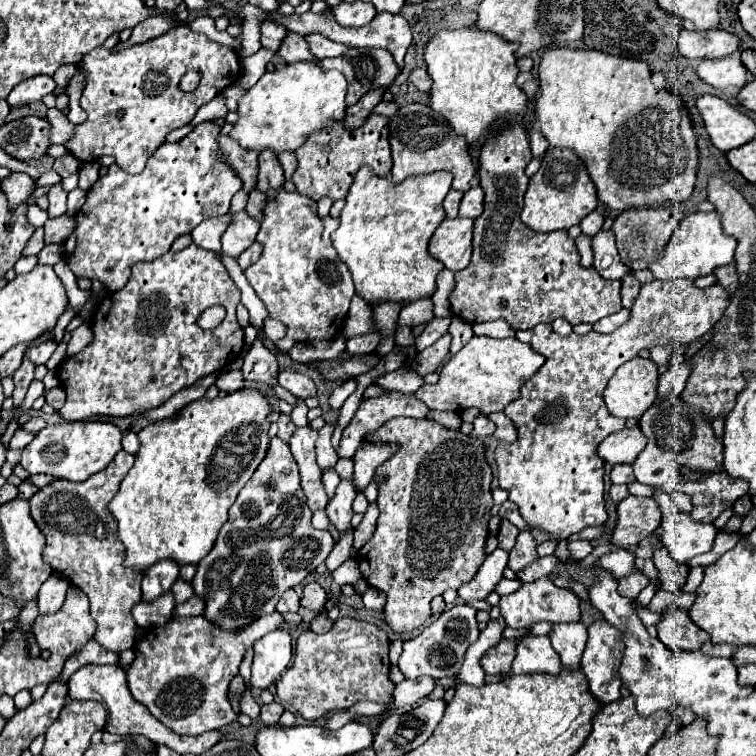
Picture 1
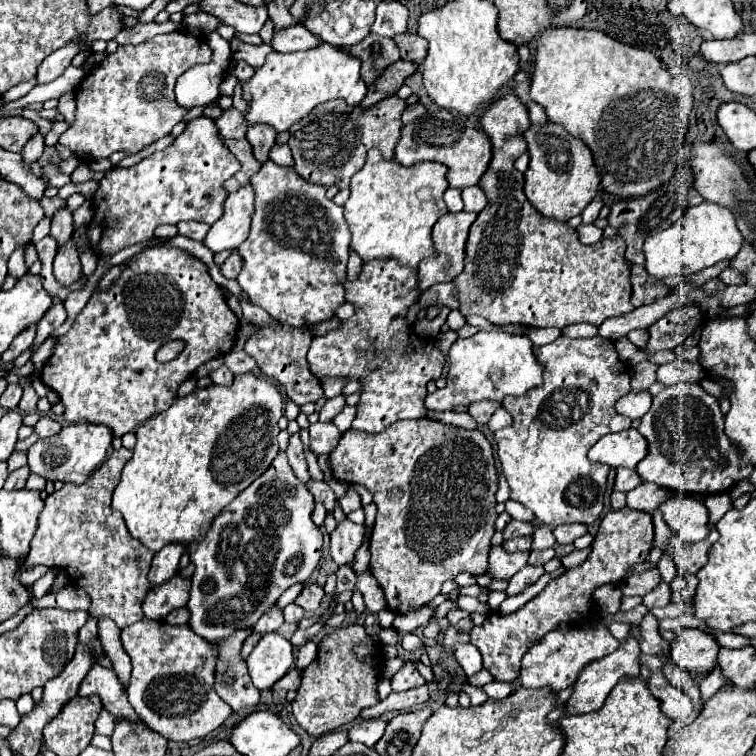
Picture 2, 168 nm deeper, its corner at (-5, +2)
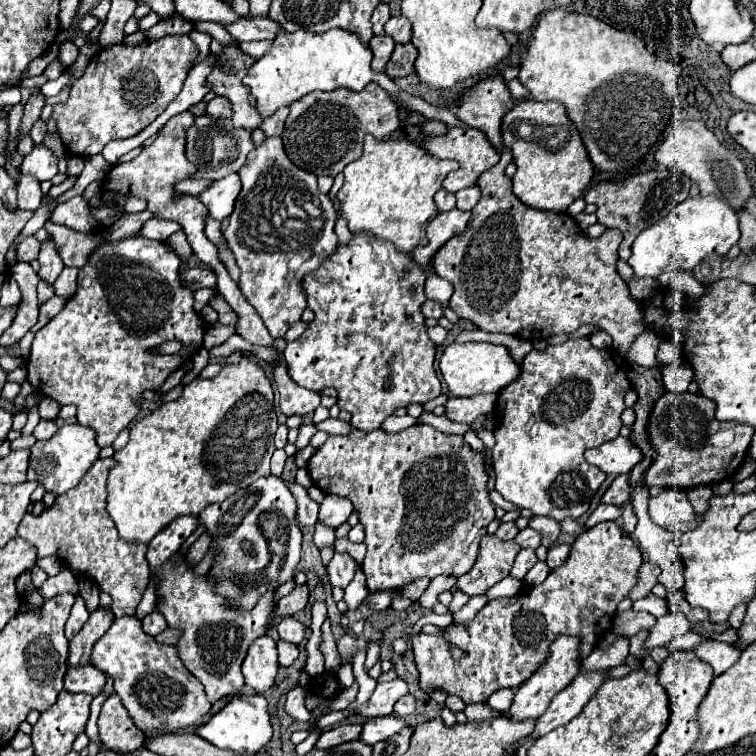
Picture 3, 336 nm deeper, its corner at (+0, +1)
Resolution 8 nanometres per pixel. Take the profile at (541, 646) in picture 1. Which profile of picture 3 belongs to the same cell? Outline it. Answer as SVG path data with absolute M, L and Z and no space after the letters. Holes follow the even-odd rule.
M561 635L557 637L557 641L551 645L551 655L549 659L543 663L541 671L537 671L535 675L529 677L529 681L525 681L521 687L515 689L515 699L513 705L505 711L505 715L513 721L523 721L523 719L537 719L539 715L543 715L543 711L547 709L547 705L551 703L551 699L565 689L573 677L579 673L579 645L581 641L577 637L569 637L569 635Z

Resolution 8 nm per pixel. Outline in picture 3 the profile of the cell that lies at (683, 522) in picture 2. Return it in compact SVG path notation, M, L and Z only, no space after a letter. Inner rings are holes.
M663 487L657 497L649 497L649 517L661 527L675 523L689 523L695 519L695 511L687 501L687 493L679 487Z

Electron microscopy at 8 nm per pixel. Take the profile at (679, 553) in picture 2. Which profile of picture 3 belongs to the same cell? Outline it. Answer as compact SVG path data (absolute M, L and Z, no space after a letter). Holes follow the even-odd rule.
M635 487L631 495L631 505L637 515L637 527L633 539L637 547L645 553L649 561L657 563L661 569L659 583L665 585L669 593L683 589L683 561L677 559L677 541L675 535L663 527L657 527L647 515L647 487Z

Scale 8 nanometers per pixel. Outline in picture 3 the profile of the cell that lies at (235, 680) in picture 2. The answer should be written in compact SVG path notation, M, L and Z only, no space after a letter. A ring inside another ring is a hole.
M177 551L161 569L151 571L151 581L155 581L157 605L155 609L167 621L167 627L181 629L181 641L177 641L177 655L181 655L187 671L197 677L203 685L205 695L211 703L219 699L229 699L235 695L245 683L241 675L241 663L249 645L265 635L267 623L271 619L271 611L275 607L273 593L267 591L261 595L257 605L251 611L231 609L227 599L215 591L213 575L195 575L193 567L187 563L187 557ZM181 577L191 577L189 581L181 581Z

